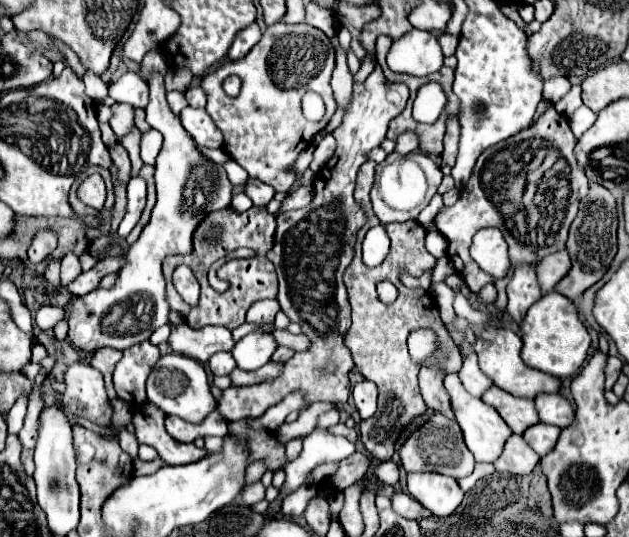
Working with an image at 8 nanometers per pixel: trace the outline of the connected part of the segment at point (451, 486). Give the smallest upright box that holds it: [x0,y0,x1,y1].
[407,473,465,517]

